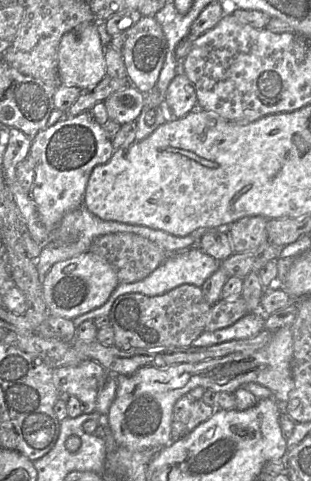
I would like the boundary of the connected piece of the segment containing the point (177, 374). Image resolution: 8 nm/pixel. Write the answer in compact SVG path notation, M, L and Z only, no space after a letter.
M283 327L274 332L266 346L252 353L232 353L198 363L145 366L130 375L116 375L116 397L107 414L115 441L119 446L135 451L157 450L168 445L175 403L199 386L216 393L234 393L246 383L257 383L268 388L277 402L286 403L294 387L292 356L292 330Z

